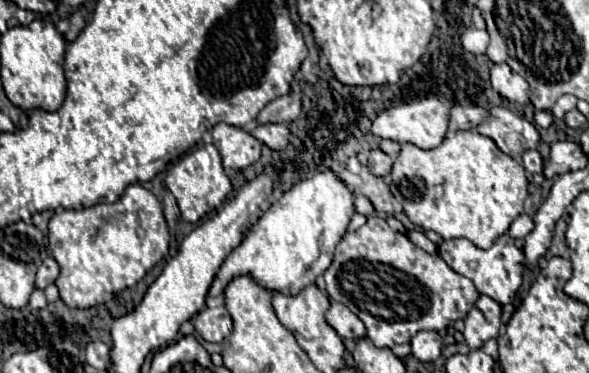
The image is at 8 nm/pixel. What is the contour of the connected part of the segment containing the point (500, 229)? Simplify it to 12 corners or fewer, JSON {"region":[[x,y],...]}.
{"region":[[477,131],[403,143],[389,187],[413,225],[489,249],[525,169]]}

